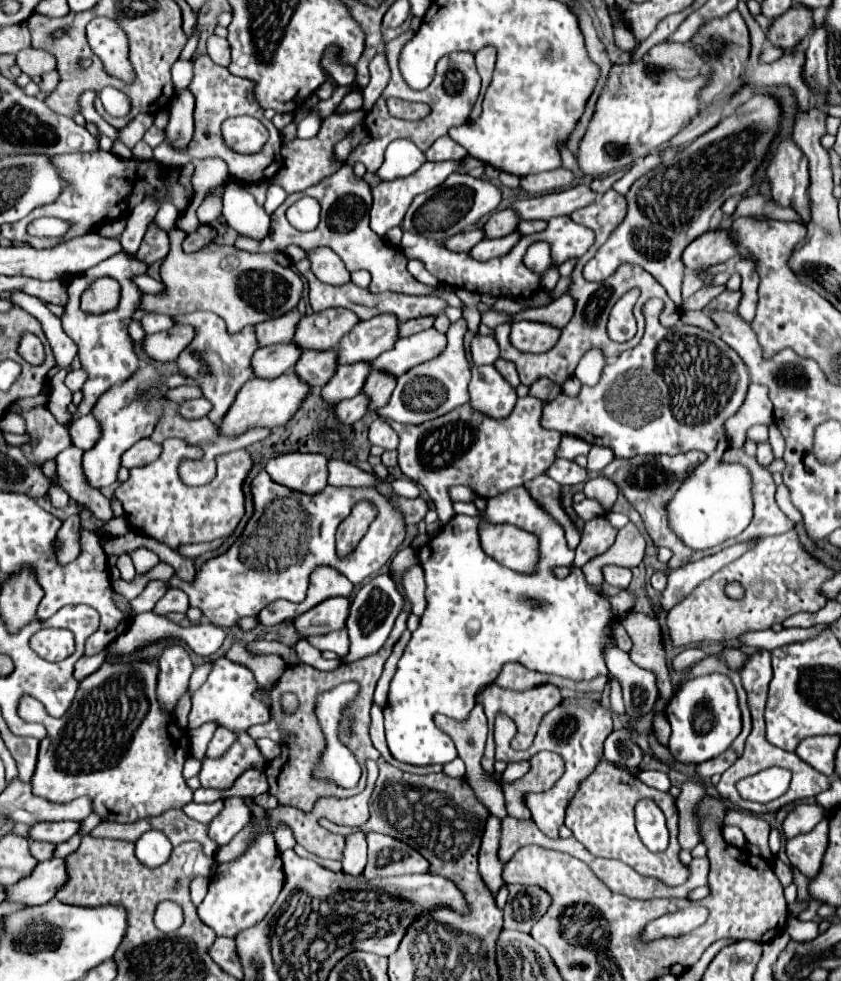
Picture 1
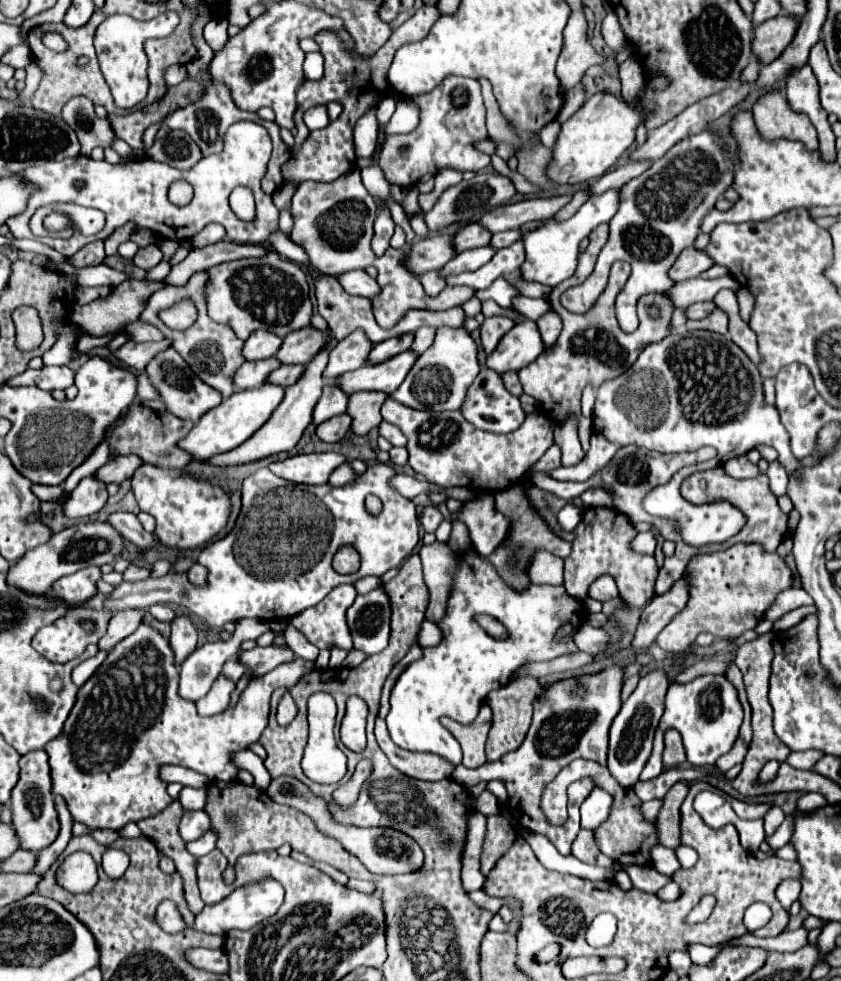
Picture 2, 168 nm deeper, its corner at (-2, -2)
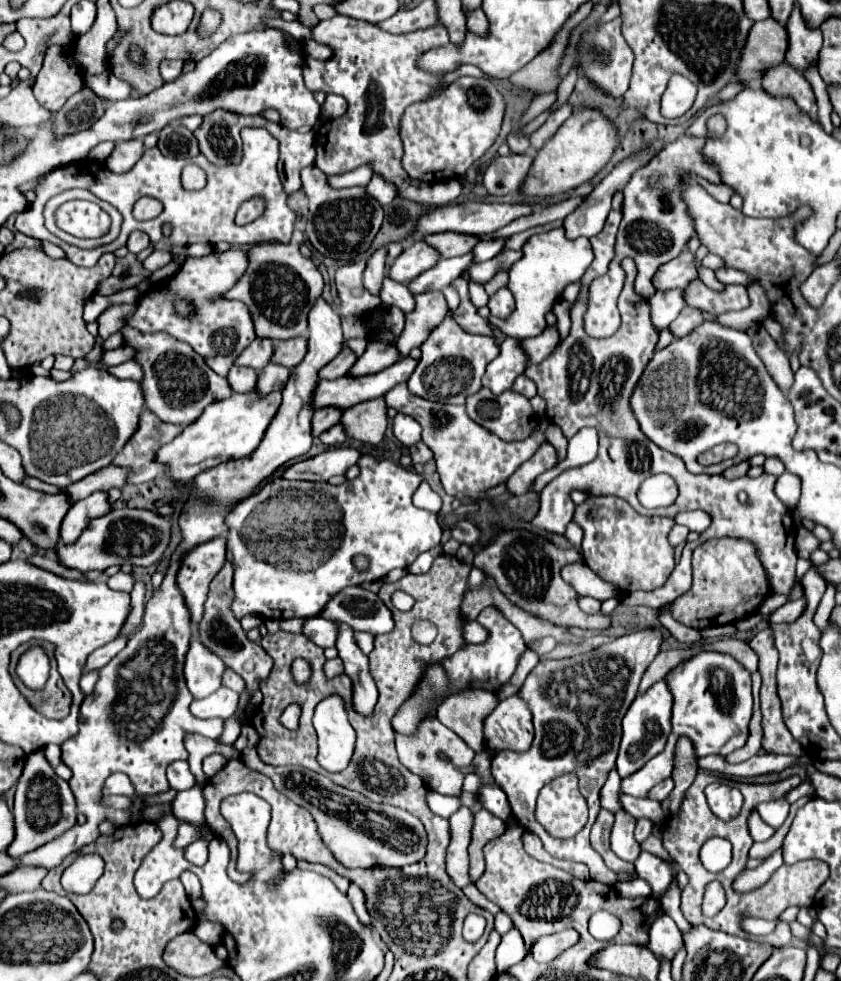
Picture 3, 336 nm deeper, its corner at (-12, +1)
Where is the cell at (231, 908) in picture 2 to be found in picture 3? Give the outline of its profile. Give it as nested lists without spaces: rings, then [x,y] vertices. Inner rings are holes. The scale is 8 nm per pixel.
[[[196,922],[194,934],[210,946],[218,946],[222,940],[222,926],[216,922]]]

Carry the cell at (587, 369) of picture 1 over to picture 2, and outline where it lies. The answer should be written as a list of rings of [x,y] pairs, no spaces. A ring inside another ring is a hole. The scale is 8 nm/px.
[[[588,387],[582,393],[582,415],[590,417],[592,415],[592,407],[594,407],[594,387]]]

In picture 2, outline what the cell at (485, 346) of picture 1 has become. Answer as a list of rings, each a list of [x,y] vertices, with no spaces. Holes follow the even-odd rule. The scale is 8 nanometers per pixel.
[[[490,317],[482,323],[480,327],[480,339],[482,339],[482,347],[484,347],[484,353],[490,355],[500,339],[506,335],[506,331],[510,331],[514,327],[514,321],[510,321],[508,317]]]

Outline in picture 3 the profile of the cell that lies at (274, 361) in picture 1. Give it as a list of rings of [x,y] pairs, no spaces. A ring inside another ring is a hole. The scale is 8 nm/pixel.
[[[232,366],[226,380],[230,384],[230,388],[238,394],[244,394],[244,392],[252,392],[256,388],[256,378],[258,378],[258,372],[252,370],[252,368],[242,368],[242,366]]]

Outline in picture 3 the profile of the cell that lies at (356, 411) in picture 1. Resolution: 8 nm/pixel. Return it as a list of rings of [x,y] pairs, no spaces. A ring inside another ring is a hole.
[[[336,424],[336,426],[332,426],[330,430],[326,430],[326,432],[322,432],[320,434],[320,440],[322,440],[322,444],[326,444],[326,446],[342,446],[344,442],[346,442],[346,432],[344,432],[344,428],[342,428],[342,424]]]

